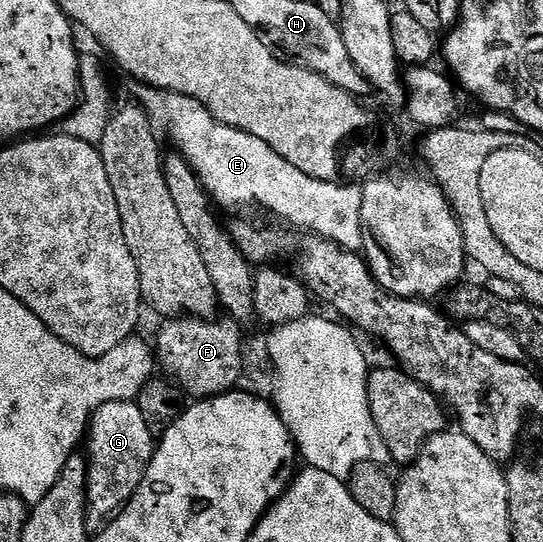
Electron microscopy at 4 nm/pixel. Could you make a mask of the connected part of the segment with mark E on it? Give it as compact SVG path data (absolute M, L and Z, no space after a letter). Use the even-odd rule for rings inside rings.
M149 86L139 87L137 103L145 108L150 119L163 133L170 135L170 140L175 144L177 151L186 157L202 179L206 191L210 193L215 201L222 204L255 204L282 220L287 220L295 229L307 228L307 233L320 236L326 240L332 240L347 248L349 252L361 253L367 242L366 226L362 222L362 188L349 188L346 182L335 182L332 180L317 180L304 170L292 166L272 146L260 142L260 138L252 138L252 134L236 130L224 122L220 122L208 111L196 98L181 96L175 92L163 92L161 88Z

